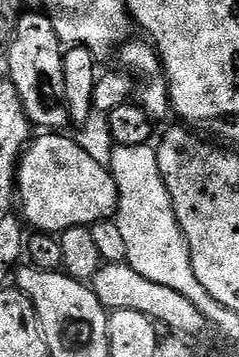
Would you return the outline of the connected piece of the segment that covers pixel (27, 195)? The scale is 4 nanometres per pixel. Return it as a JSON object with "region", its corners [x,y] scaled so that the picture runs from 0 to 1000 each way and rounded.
{"region":[[[176,375],[163,392],[130,389],[75,451],[67,571],[88,613],[142,650],[255,655],[289,639],[356,639],[464,613],[494,588],[494,524],[456,468],[276,378],[293,375]]]}

